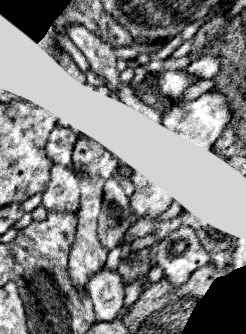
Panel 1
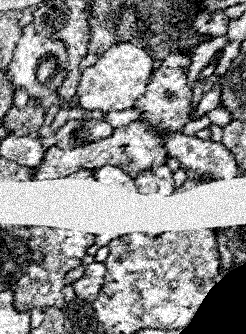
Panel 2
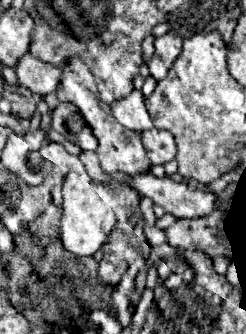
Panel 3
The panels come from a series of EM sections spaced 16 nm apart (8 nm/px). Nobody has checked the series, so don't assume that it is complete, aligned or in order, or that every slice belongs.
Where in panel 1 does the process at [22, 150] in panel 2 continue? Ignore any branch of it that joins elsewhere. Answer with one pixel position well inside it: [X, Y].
[105, 291]

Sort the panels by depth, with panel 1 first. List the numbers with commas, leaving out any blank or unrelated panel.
1, 3, 2

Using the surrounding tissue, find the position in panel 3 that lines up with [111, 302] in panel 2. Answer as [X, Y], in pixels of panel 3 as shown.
[193, 59]

